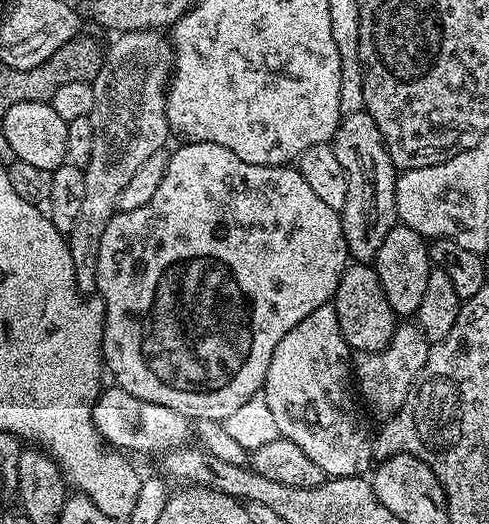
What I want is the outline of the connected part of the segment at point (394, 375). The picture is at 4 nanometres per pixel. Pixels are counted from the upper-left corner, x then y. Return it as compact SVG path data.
M399 323L395 326L393 339L389 339L389 343L384 349L376 353L356 352L353 357L353 381L357 386L357 393L361 398L362 404L364 406L367 404L379 416L379 419L393 417L397 411L401 411L405 399L411 393L411 390L414 389L416 381L419 380L421 371L427 362L431 346L432 342L428 341L424 333L420 331L418 324Z

